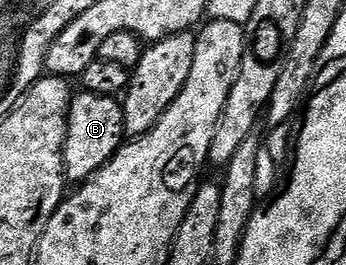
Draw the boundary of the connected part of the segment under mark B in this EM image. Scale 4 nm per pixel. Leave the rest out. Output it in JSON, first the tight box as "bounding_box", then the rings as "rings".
{"bounding_box":[64,91,126,182],"rings":[[[81,91],[73,99],[72,112],[68,116],[68,137],[64,143],[64,166],[69,177],[72,176],[76,182],[83,182],[93,176],[103,164],[112,161],[112,155],[116,153],[120,145],[125,143],[126,133],[124,131],[124,106],[117,97],[103,96],[93,92]]]}

